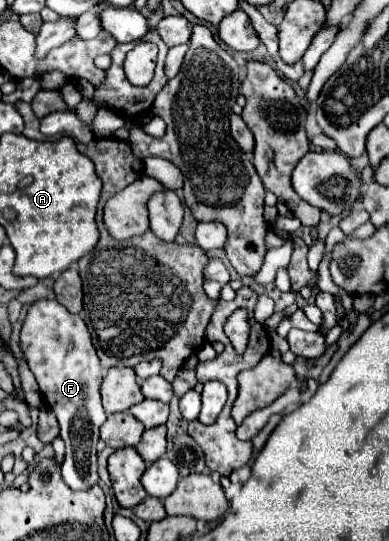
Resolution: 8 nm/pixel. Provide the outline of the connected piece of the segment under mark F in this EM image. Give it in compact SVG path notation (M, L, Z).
M37 300L31 304L21 330L21 348L27 356L29 368L39 384L45 402L55 412L61 438L67 454L61 466L61 476L71 490L89 490L99 482L97 474L97 442L99 428L107 420L101 406L101 380L97 350L91 342L91 334L81 316L67 312L57 300Z

